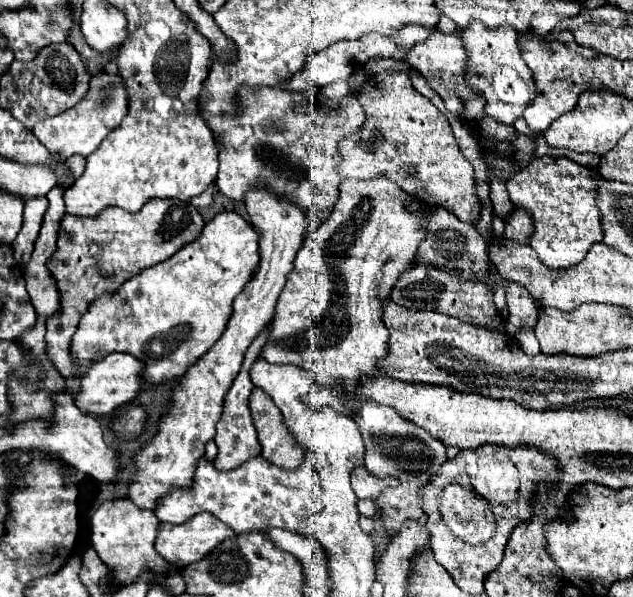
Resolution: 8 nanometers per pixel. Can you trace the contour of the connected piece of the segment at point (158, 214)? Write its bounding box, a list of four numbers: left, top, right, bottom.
[47,199,205,377]

